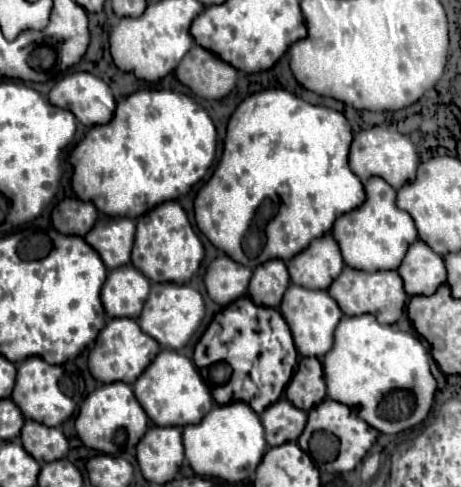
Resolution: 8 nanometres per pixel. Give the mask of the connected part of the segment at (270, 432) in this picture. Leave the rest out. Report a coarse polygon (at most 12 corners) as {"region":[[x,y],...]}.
{"region":[[281,397],[261,413],[267,443],[299,439],[307,413]]}

